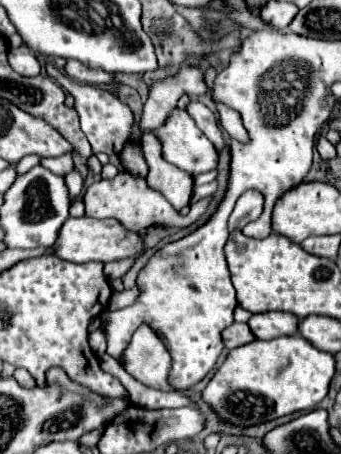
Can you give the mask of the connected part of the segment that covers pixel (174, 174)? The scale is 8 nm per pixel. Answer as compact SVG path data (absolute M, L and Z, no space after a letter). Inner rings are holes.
M144 134L140 138L140 144L148 164L148 176L146 176L148 186L158 190L176 210L188 206L192 196L192 186L194 186L192 176L186 174L184 170L178 170L176 166L168 164L162 158L158 140L152 134Z

